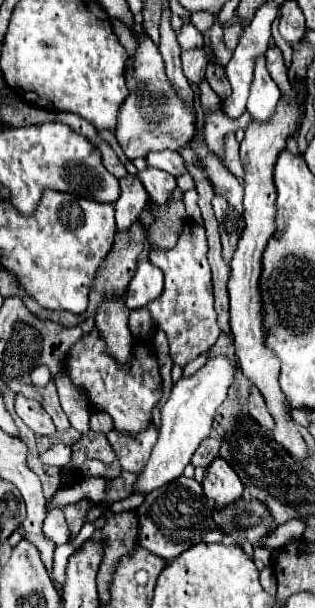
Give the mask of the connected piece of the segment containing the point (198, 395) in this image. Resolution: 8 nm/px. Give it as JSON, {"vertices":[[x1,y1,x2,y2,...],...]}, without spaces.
{"vertices":[[214,357,192,377,182,377,178,383,174,383,172,393,170,393,166,405,162,407,162,423,158,429,158,443,152,449,148,465,144,467,144,471,138,477,136,491,150,493,182,475,182,471,190,463,194,451,210,433,216,407,220,407,220,403,226,399,228,387,234,379,234,371,236,371,236,361,232,361,228,357]]}

